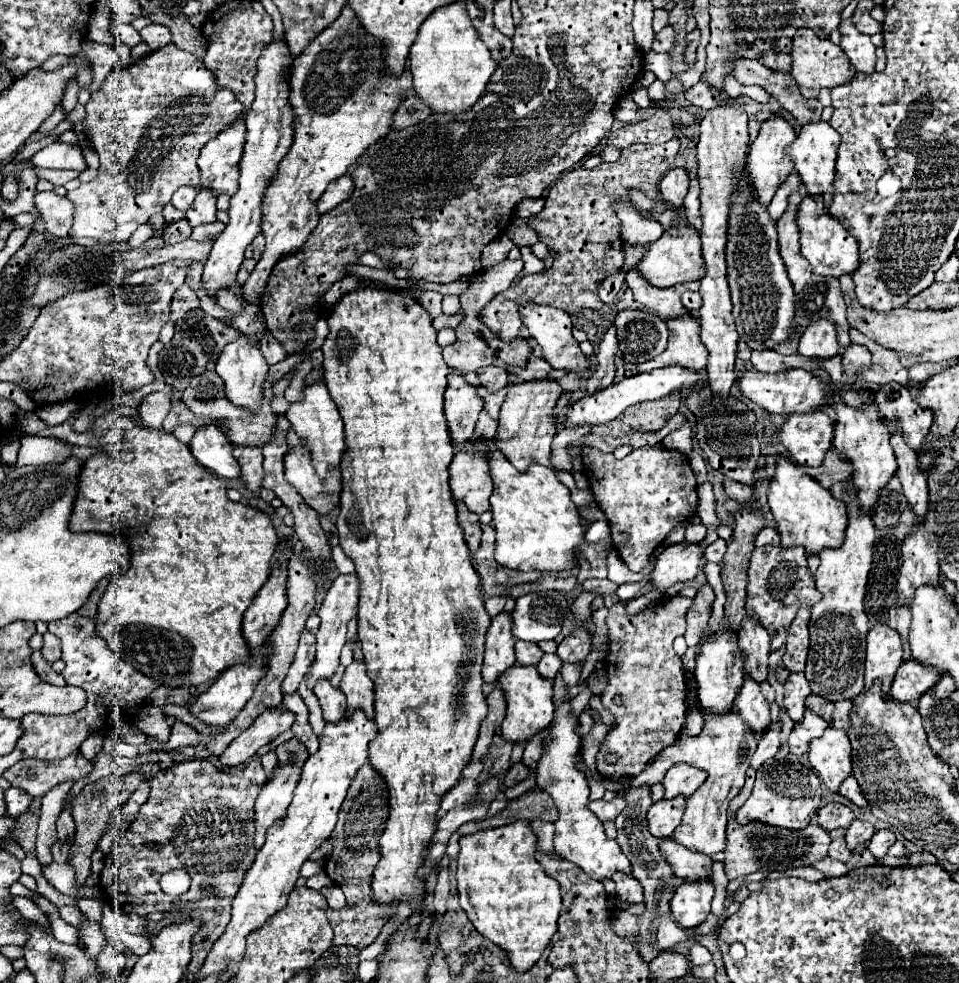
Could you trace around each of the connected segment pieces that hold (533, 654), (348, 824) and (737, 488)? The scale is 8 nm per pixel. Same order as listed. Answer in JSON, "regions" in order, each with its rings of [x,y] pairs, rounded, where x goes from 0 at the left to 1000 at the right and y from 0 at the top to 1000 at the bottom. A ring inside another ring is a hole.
{"regions":[[[[539,652],[537,664],[539,664],[539,674],[543,677],[560,677],[566,668],[566,662],[562,660],[562,656],[552,652]]],[[[381,776],[362,805],[362,811],[356,819],[353,835],[343,851],[347,860],[347,868],[339,878],[339,888],[345,892],[347,898],[351,898],[358,904],[364,919],[362,929],[345,927],[345,925],[341,927],[341,935],[349,947],[347,961],[358,959],[358,961],[368,961],[372,965],[379,965],[393,955],[404,935],[414,929],[412,919],[404,919],[404,921],[393,919],[389,915],[389,904],[387,904],[387,892],[397,874],[395,854],[401,845],[404,833],[406,833],[406,801],[397,790],[397,786],[387,776]]],[[[756,487],[754,489],[754,495],[756,495],[756,502],[766,508],[771,514],[779,514],[787,508],[787,499],[783,493],[773,493],[771,489],[764,489],[764,487]]]]}

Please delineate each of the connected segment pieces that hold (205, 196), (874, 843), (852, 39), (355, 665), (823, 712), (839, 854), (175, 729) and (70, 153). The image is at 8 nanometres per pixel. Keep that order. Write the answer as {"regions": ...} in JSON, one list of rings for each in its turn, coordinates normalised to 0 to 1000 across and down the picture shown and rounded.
{"regions":[[[[205,192],[205,200],[201,209],[195,213],[195,225],[199,227],[199,231],[208,227],[224,225],[224,217],[226,217],[224,207],[226,207],[226,198],[222,196],[222,192]]],[[[919,843],[919,845],[914,845],[914,847],[908,851],[908,856],[906,856],[906,866],[910,868],[912,874],[919,874],[919,872],[923,872],[925,864],[927,864],[931,858],[933,858],[933,847],[931,847],[929,843]]],[[[887,19],[877,21],[875,25],[877,30],[877,50],[883,54],[883,58],[887,60],[887,66],[894,70],[894,74],[902,74],[908,76],[912,74],[912,46],[908,44],[906,36],[896,34]]],[[[368,672],[360,679],[360,687],[356,693],[356,703],[362,707],[362,721],[381,721],[385,729],[389,729],[389,711],[391,699],[387,689],[383,687],[379,672]]],[[[846,705],[844,709],[842,709],[842,715],[839,715],[848,725],[852,725],[854,729],[858,729],[862,736],[867,733],[867,725],[869,725],[869,715],[867,713],[860,713],[860,711],[856,711],[854,707],[850,707],[850,705]]],[[[875,851],[875,854],[869,854],[869,856],[867,856],[864,872],[867,872],[867,874],[871,874],[871,876],[879,876],[879,878],[883,878],[883,876],[885,876],[887,866],[883,864],[883,860],[881,860],[881,854],[879,854],[879,851]]],[[[182,731],[180,740],[178,740],[178,752],[176,752],[176,756],[178,758],[210,758],[208,746],[201,740],[189,736],[187,731]]],[[[59,143],[45,150],[43,154],[39,154],[32,160],[32,164],[39,170],[49,170],[49,172],[80,172],[80,174],[87,174],[91,170],[82,148],[59,145]]]]}

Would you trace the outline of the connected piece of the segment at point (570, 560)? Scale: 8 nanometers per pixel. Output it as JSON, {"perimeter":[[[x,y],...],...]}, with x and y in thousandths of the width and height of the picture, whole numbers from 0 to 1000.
{"perimeter":[[[497,447],[491,453],[508,465],[510,481],[514,487],[512,522],[518,540],[516,571],[525,577],[543,581],[595,579],[602,573],[597,558],[602,558],[610,550],[610,540],[606,538],[602,516],[595,510],[593,497],[579,485],[577,477],[554,471],[547,481],[541,481],[520,461],[516,447]]]}

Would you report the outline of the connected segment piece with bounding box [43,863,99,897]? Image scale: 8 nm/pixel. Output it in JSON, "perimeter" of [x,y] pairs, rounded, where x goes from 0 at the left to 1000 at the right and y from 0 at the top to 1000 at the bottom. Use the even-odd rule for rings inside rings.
{"perimeter":[[[53,878],[51,882],[45,882],[45,890],[47,894],[64,908],[68,910],[82,910],[82,913],[103,913],[101,902],[87,902],[87,900],[78,900],[78,890],[76,890],[76,882],[72,878]]]}

